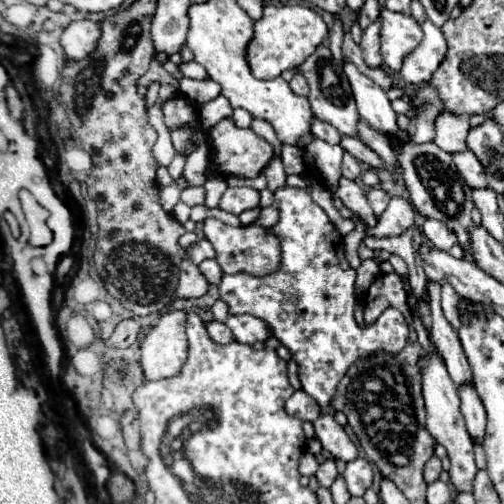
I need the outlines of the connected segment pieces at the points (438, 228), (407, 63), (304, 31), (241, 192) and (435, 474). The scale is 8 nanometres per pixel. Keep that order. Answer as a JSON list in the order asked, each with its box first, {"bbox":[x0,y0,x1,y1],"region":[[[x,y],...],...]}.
[{"bbox":[423,219,457,251],"region":[[[427,219],[423,223],[423,235],[433,247],[437,247],[441,251],[447,251],[447,249],[451,249],[451,245],[457,243],[455,233],[451,233],[441,221],[435,221],[435,219]]]},{"bbox":[399,21,447,85],"region":[[[425,21],[421,29],[421,43],[417,45],[417,49],[413,49],[413,53],[405,55],[403,67],[399,71],[399,75],[413,85],[427,83],[447,53],[447,41],[439,27],[435,27],[431,21]]]},{"bbox":[245,5,327,79],"region":[[[265,5],[263,17],[255,21],[253,41],[249,41],[245,57],[249,57],[249,69],[257,79],[273,79],[283,71],[295,69],[299,63],[303,63],[317,49],[317,45],[323,43],[325,37],[327,25],[313,9],[303,5]]]},{"bbox":[219,187,259,213],"region":[[[227,187],[227,191],[221,197],[219,209],[227,213],[243,213],[245,209],[253,209],[259,203],[259,191],[251,187]]]},{"bbox":[423,457,441,483],"region":[[[431,457],[425,465],[425,471],[423,471],[423,477],[427,483],[433,483],[439,479],[439,473],[441,473],[441,461],[439,457]]]}]

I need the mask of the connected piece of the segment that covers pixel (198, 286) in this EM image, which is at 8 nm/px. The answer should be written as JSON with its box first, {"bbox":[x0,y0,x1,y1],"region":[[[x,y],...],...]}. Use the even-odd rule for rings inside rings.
{"bbox":[177,257,209,299],"region":[[[185,257],[185,261],[181,261],[181,273],[179,273],[179,283],[177,283],[177,297],[181,299],[195,299],[201,297],[207,291],[209,283],[205,281],[205,277],[201,275],[201,271],[197,269],[197,265]]]}

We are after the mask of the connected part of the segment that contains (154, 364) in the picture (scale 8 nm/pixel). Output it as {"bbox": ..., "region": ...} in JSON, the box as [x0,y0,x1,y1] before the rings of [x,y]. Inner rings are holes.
{"bbox":[141,311,187,379],"region":[[[169,311],[161,315],[159,325],[145,333],[141,341],[141,367],[143,377],[163,379],[181,371],[181,363],[187,359],[185,337],[185,313]]]}

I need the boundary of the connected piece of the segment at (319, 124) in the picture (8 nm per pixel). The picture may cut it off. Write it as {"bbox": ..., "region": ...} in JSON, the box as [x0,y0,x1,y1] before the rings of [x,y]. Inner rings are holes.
{"bbox":[311,117,341,143],"region":[[[313,117],[313,121],[311,121],[311,133],[327,143],[339,143],[339,139],[341,139],[341,135],[337,133],[337,129],[333,129],[333,125],[329,125],[317,117]]]}

